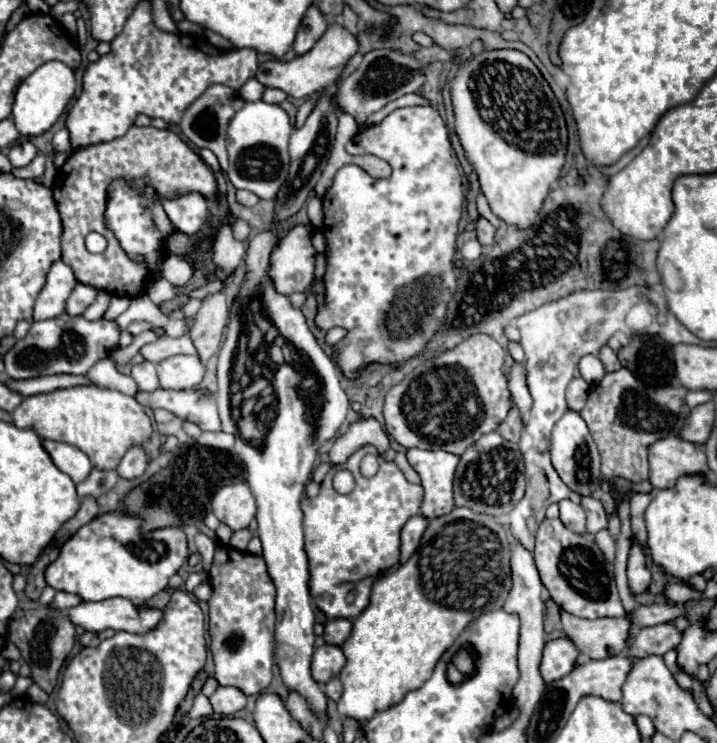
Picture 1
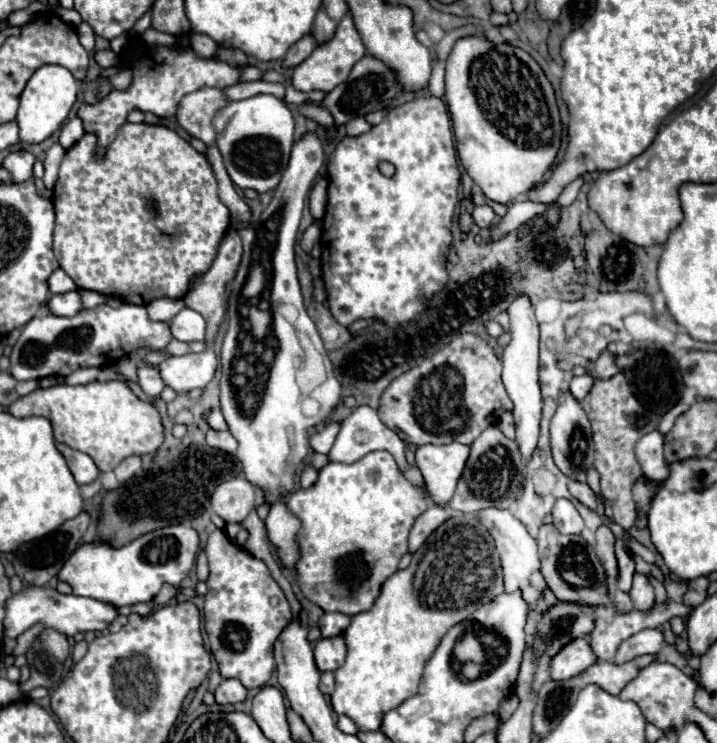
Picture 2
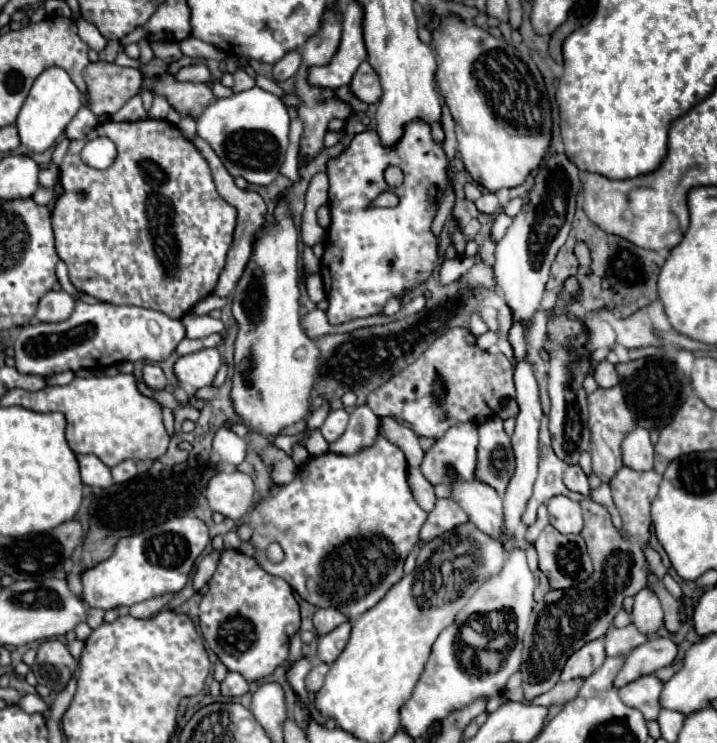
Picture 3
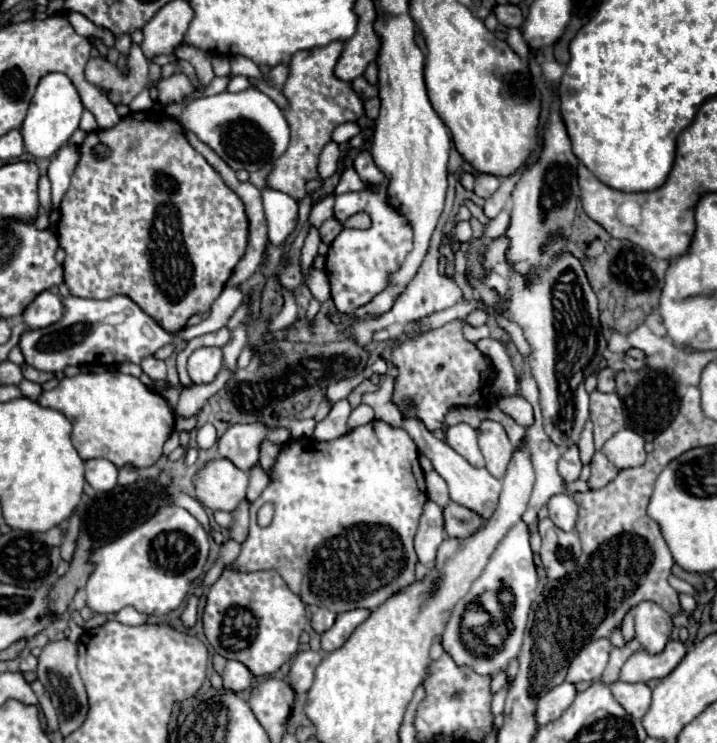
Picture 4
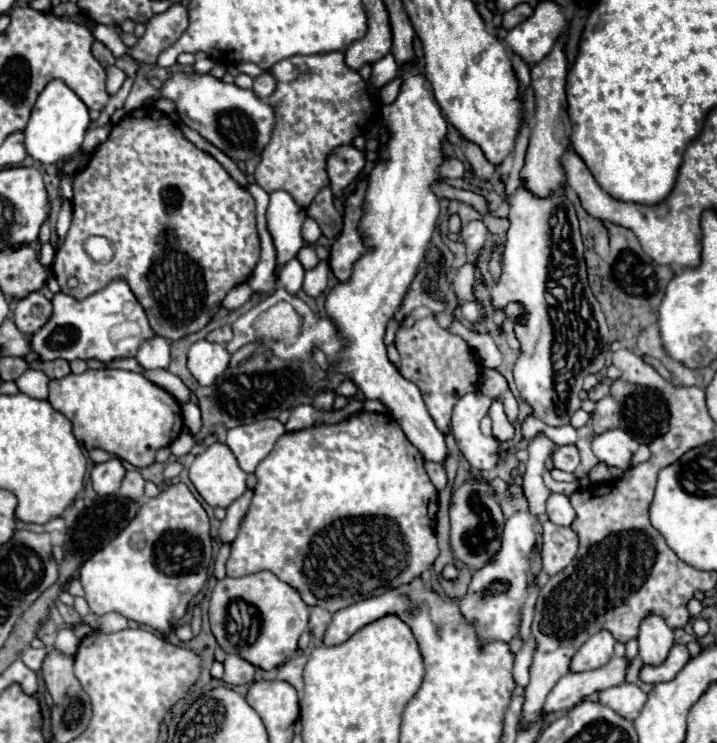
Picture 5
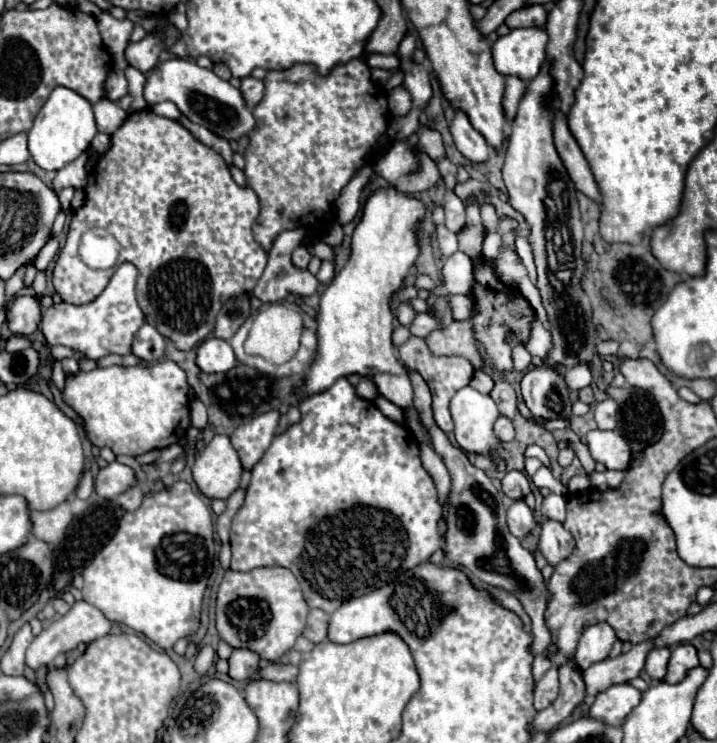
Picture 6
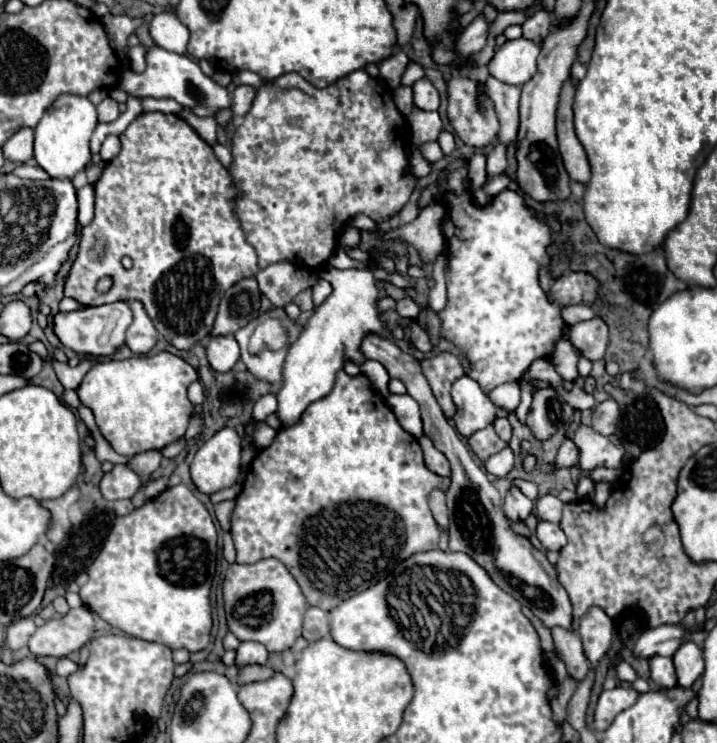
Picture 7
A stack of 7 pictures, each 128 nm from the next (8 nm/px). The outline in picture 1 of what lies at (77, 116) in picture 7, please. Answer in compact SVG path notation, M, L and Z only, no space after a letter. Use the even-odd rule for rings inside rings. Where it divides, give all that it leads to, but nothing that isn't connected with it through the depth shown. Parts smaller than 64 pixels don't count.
M58 60L42 64L36 72L32 72L16 92L16 102L14 102L14 124L22 136L40 136L52 128L52 124L62 116L64 108L68 106L70 98L74 96L76 90L76 78L74 72Z

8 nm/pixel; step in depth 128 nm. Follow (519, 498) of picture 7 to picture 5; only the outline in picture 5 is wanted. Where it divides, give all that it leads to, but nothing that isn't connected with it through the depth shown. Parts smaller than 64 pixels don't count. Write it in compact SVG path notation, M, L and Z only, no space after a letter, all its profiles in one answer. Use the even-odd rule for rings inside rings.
M514 512L504 526L502 534L502 548L498 554L486 564L484 568L474 572L474 578L468 586L468 594L460 600L460 610L464 618L476 620L476 630L486 640L504 640L510 642L518 634L518 622L520 622L520 610L524 608L526 596L528 596L528 552L534 548L536 534L532 528L532 518L528 512ZM494 582L506 584L504 592L490 594L490 586Z

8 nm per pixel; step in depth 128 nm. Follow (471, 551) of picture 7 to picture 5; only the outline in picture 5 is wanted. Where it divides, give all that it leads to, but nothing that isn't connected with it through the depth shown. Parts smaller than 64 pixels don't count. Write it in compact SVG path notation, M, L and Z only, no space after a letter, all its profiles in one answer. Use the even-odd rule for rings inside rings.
M464 482L452 496L450 504L450 548L456 560L468 564L470 568L478 570L492 560L492 556L500 548L500 532L504 528L504 514L502 508L486 482ZM530 636L522 650L516 654L516 660L514 660L514 680L520 684L520 686L526 686L528 684L528 670L530 670L530 664L532 664L532 656L534 656L534 650L536 650L536 640L534 636Z

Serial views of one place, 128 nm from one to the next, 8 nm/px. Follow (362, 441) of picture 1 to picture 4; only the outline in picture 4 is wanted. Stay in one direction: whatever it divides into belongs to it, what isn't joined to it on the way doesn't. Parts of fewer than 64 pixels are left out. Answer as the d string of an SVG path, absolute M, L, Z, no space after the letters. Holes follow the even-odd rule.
M360 404L358 408L352 410L352 414L348 418L348 430L356 428L356 426L362 426L362 424L368 424L372 420L374 420L374 410L368 404ZM428 500L424 506L424 514L420 518L416 540L414 540L420 564L424 564L426 568L432 568L432 564L436 564L436 552L442 540L444 540L442 508L436 502Z

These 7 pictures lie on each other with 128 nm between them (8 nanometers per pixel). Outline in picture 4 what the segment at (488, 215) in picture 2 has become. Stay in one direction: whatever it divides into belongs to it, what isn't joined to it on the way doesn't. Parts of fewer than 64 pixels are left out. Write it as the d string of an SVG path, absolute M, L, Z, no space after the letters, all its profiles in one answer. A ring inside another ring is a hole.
M476 174L476 180L474 180L474 192L482 198L490 198L496 188L500 186L500 180L498 176L492 176L492 174Z

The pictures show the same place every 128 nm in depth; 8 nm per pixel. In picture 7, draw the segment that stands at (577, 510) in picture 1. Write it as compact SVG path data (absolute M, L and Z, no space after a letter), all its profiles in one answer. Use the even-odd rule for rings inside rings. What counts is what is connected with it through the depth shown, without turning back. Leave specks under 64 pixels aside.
M546 494L542 498L536 500L536 516L538 520L546 520L546 522L560 522L562 518L562 500L556 498L554 494Z

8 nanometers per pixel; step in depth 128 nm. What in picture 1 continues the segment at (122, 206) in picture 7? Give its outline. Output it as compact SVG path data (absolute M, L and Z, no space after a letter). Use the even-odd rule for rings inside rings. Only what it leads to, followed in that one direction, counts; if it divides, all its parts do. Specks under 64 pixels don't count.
M132 126L122 138L76 148L64 166L58 168L54 178L54 200L62 218L62 260L72 264L76 280L96 290L104 290L112 296L138 298L146 292L146 284L152 278L150 268L142 260L132 260L116 240L114 232L106 226L106 202L108 186L112 180L124 180L132 188L144 192L146 186L152 186L164 198L184 196L188 192L198 192L204 198L218 200L218 184L212 170L202 162L202 158L182 142L170 130L158 130L154 126ZM90 232L100 232L108 240L108 246L100 254L90 254L84 246L84 238Z

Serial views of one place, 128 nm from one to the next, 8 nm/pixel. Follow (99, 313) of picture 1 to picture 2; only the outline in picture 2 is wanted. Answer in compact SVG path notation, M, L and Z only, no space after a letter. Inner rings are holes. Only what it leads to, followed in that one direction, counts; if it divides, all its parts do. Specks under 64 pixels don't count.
M78 290L78 292L80 292L84 308L96 308L96 306L106 302L106 298L102 294L98 294L98 292L92 292L92 290Z

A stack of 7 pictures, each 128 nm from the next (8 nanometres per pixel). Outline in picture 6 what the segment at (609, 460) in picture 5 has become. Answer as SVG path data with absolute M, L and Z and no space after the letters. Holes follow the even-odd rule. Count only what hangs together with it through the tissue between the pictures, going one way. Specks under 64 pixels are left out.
M590 430L586 434L586 446L594 462L602 462L608 470L626 470L630 464L632 450L616 430Z

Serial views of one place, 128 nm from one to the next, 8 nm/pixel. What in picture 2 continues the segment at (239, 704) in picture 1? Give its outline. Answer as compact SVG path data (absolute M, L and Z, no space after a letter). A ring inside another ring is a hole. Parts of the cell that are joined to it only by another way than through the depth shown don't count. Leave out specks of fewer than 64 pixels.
M226 678L216 688L214 694L216 694L218 704L232 704L232 702L242 702L246 698L246 688L240 684L240 680Z

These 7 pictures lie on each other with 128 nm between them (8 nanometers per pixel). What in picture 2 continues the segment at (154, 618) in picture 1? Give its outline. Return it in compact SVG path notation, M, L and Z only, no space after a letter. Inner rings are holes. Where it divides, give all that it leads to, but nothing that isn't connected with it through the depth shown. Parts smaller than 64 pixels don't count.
M24 586L20 592L12 594L6 604L4 612L4 636L18 638L22 632L30 630L34 624L42 624L52 628L64 636L74 636L78 632L100 632L108 628L108 624L118 616L114 606L98 602L94 598L74 596L74 594L60 594L52 586Z

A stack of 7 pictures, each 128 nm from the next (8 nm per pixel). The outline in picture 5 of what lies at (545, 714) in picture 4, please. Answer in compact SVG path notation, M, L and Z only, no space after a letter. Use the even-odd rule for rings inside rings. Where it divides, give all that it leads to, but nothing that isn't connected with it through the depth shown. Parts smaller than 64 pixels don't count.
M614 656L608 664L604 664L604 668L596 668L592 672L568 672L548 694L544 710L548 714L570 710L590 694L602 692L612 686L620 686L626 678L628 664L630 660L626 656Z

